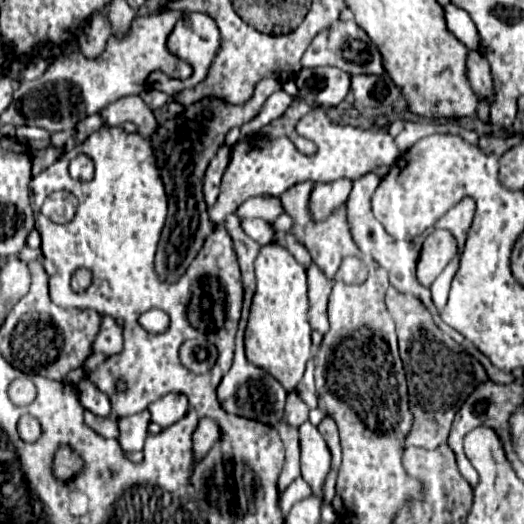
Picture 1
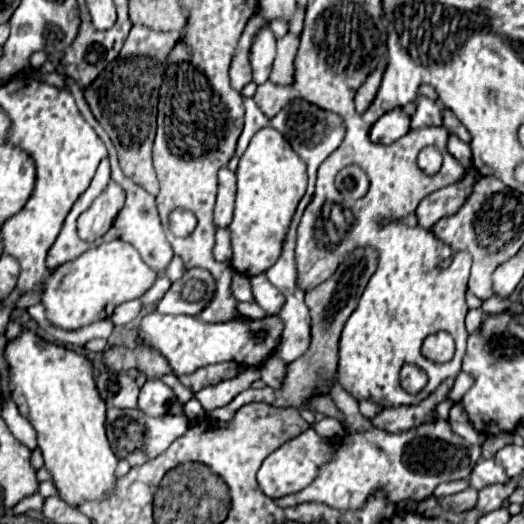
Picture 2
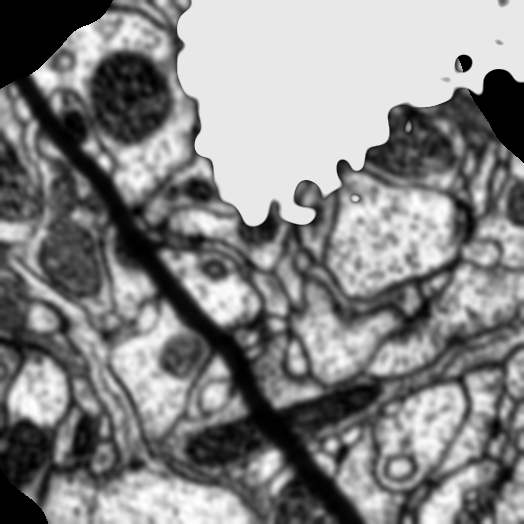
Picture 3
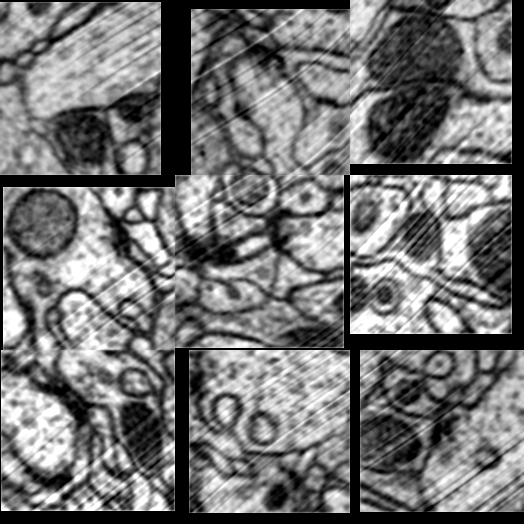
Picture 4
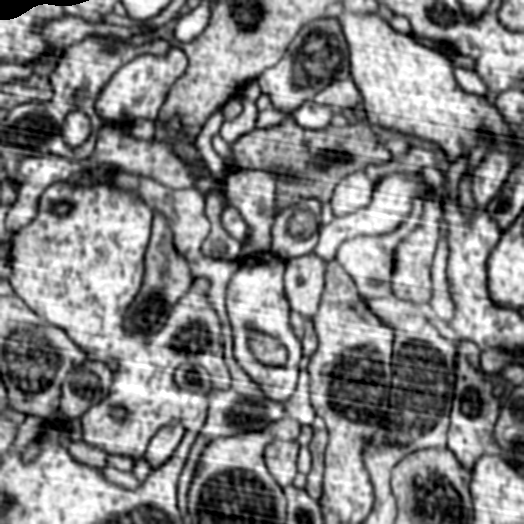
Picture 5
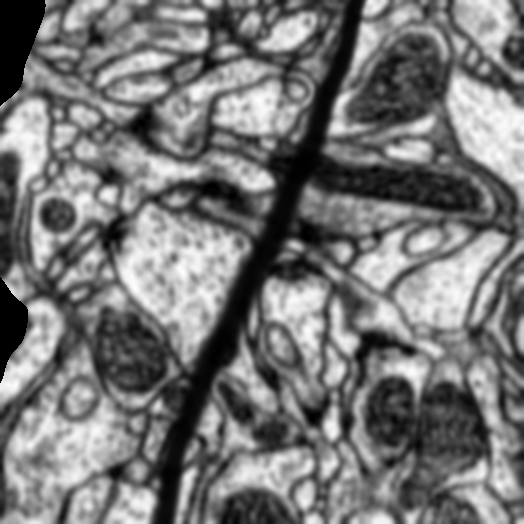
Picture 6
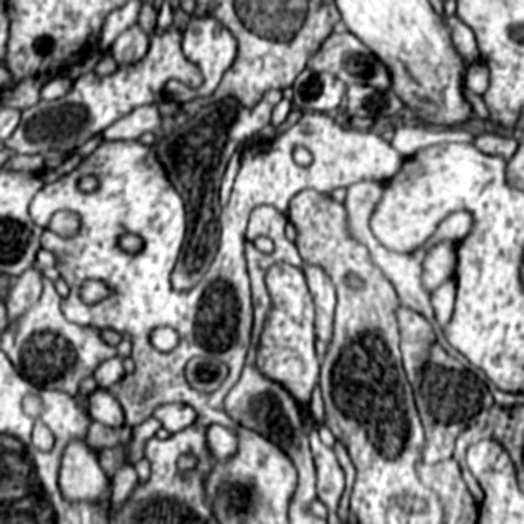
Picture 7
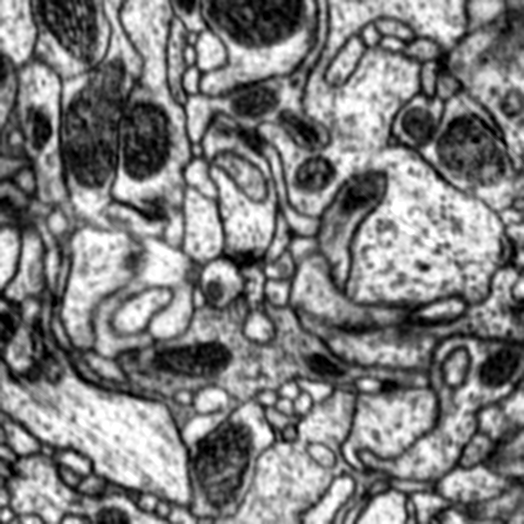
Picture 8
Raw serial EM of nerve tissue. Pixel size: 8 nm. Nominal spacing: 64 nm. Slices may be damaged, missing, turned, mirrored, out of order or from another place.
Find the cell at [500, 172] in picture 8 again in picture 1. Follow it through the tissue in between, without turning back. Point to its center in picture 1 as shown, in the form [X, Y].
[39, 337]

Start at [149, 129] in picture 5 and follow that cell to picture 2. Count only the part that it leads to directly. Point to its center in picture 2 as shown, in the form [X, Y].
[327, 427]

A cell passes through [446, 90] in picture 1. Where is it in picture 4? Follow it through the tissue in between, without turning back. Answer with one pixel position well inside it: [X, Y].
[119, 53]

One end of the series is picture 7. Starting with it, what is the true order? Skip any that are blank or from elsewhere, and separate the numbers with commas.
7, 1, 2, 4, 5, 8, 6, 3

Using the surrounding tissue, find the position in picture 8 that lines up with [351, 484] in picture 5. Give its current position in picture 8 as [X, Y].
[141, 31]

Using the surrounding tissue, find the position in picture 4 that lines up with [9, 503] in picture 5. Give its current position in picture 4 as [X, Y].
[515, 478]

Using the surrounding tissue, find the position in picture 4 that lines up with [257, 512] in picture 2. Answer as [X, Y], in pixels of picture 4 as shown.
[36, 299]

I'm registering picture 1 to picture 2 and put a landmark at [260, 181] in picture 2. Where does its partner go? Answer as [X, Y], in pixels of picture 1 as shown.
[286, 332]

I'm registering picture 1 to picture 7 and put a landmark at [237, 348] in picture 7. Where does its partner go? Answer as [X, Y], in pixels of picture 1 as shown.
[232, 333]

